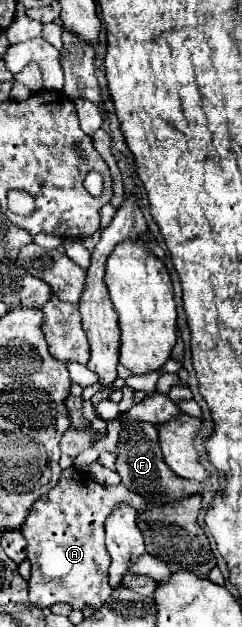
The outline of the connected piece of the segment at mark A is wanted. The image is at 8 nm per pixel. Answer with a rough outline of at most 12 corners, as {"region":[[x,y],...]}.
{"region":[[63,470],[21,524],[29,600],[99,610],[105,520],[149,504]]}

